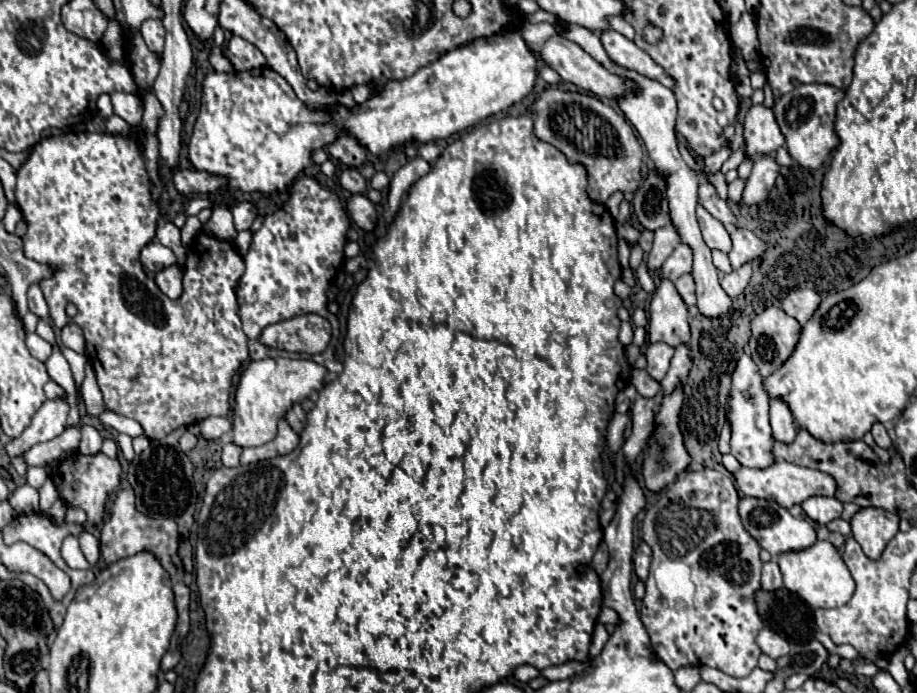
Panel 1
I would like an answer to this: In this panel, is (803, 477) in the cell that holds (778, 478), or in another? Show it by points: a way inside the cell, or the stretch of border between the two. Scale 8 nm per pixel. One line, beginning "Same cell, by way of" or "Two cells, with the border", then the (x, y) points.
Same cell, by way of (784, 472)

